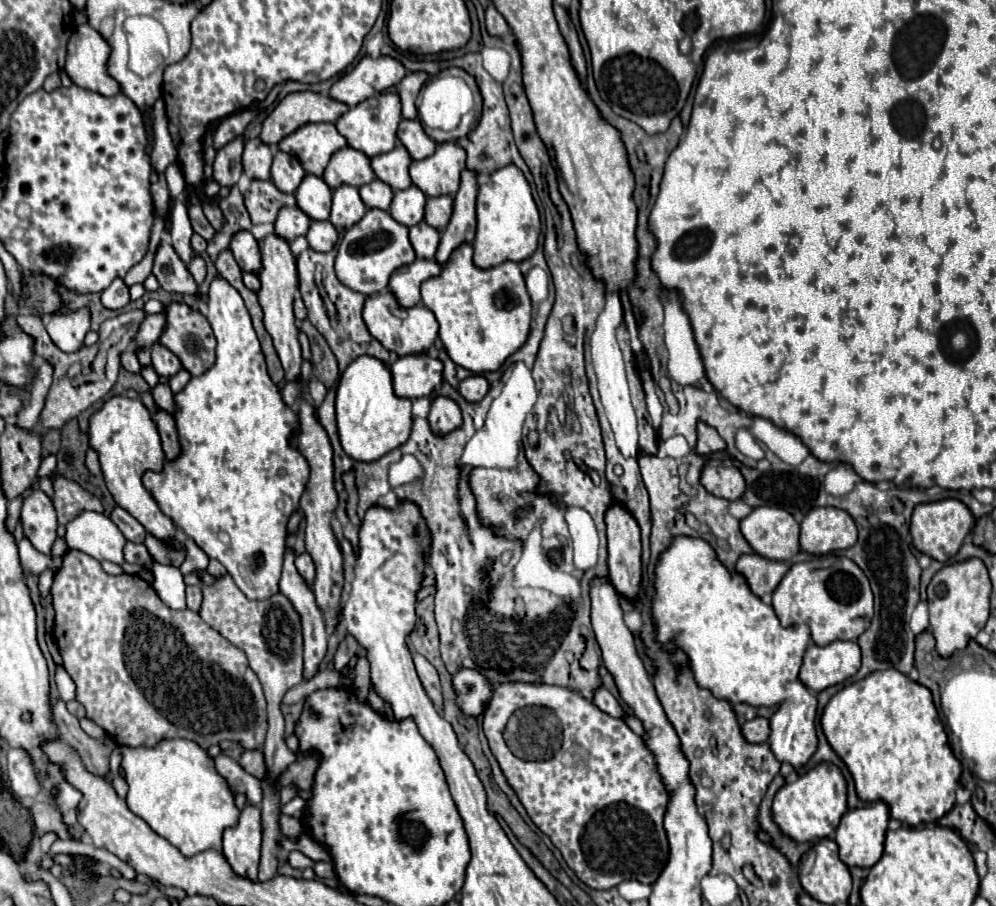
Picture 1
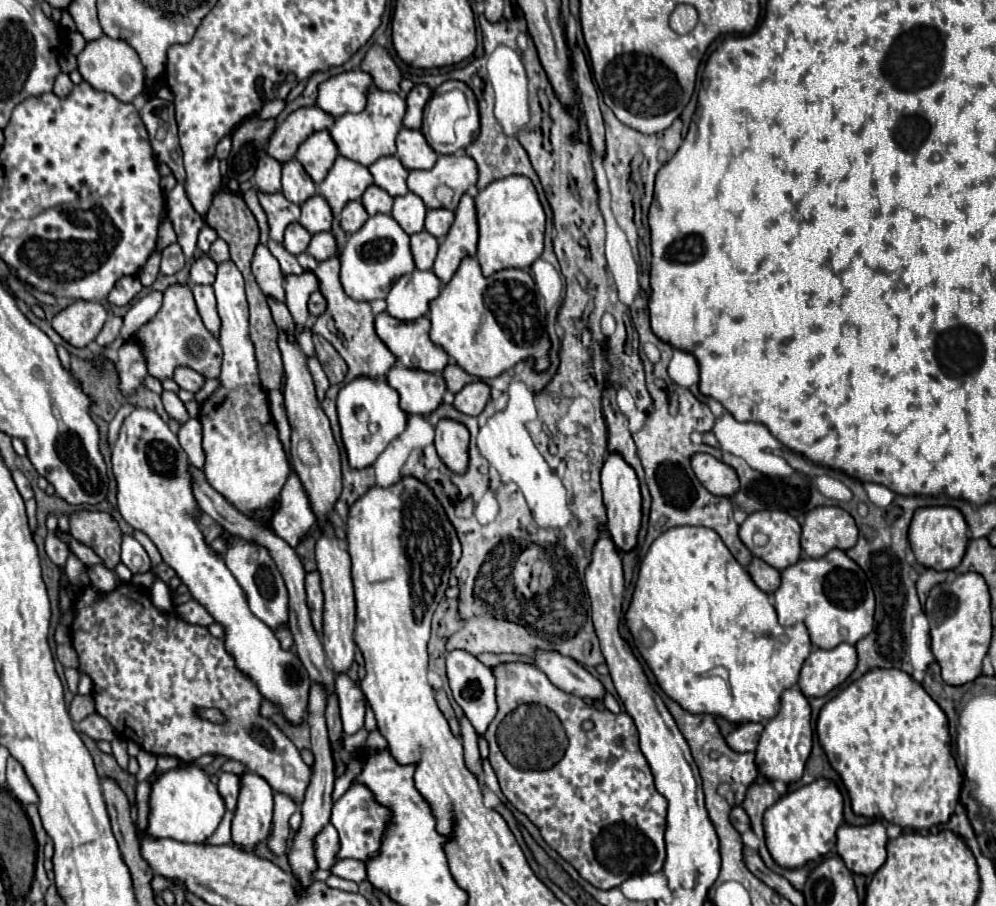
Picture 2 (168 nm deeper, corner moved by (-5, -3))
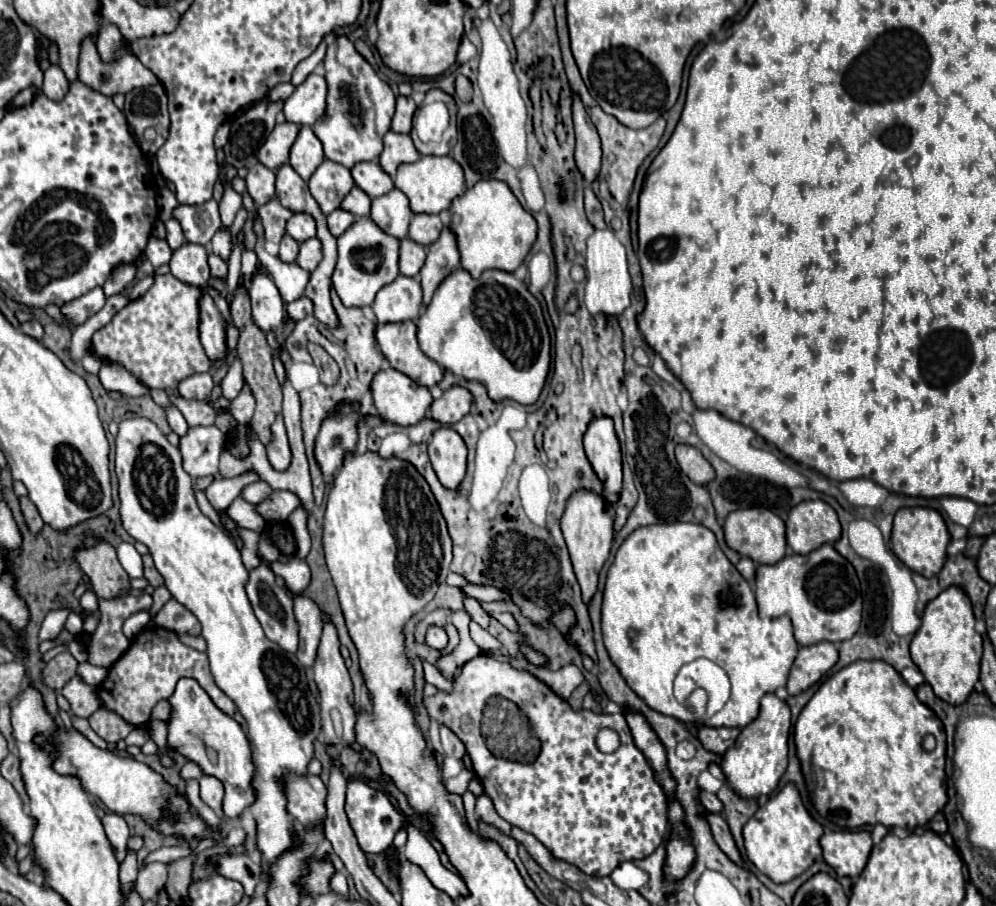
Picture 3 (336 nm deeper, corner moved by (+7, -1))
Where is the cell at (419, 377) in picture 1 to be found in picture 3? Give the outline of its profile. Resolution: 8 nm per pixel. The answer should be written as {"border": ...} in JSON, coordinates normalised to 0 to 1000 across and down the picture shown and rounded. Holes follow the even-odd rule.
{"border":[[[398,407],[380,409],[371,429],[376,451],[388,467],[412,471],[430,458],[434,445],[432,432]]]}

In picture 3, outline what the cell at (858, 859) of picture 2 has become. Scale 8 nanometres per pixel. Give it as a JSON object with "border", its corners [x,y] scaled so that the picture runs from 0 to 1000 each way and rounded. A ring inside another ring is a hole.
{"border":[[[829,917],[823,935],[827,950],[843,968],[861,968],[873,946],[876,924],[871,917]]]}

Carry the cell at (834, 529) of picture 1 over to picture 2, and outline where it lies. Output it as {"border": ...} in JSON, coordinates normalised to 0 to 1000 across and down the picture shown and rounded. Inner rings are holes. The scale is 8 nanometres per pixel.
{"border":[[[819,560],[805,579],[805,606],[811,615],[827,615],[835,606],[853,606],[861,597],[861,582],[843,560]]]}

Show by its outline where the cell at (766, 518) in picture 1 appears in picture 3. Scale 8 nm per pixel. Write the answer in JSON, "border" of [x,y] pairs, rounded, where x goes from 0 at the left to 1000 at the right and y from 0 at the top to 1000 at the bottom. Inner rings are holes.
{"border":[[[751,560],[733,566],[727,577],[727,588],[729,588],[729,602],[747,615],[753,615],[757,621],[775,624],[783,619],[789,610],[787,575],[769,560]]]}

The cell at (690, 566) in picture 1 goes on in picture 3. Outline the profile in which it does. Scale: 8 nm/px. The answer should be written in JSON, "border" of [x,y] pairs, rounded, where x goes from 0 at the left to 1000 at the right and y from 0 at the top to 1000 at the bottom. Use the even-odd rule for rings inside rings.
{"border":[[[665,577],[637,584],[622,606],[608,635],[604,659],[604,703],[614,732],[629,749],[631,758],[657,785],[679,791],[685,798],[701,796],[707,776],[695,772],[699,787],[693,787],[675,767],[675,752],[685,734],[709,725],[723,734],[735,754],[731,776],[707,800],[713,802],[749,802],[755,798],[763,783],[763,772],[789,756],[791,741],[801,721],[801,710],[795,701],[791,681],[783,685],[765,685],[753,646],[745,639],[741,628],[729,617],[713,584],[701,577]]]}

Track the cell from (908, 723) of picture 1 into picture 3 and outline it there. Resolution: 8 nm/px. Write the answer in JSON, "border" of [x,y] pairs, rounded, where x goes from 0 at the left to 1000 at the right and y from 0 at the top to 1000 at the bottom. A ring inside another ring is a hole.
{"border":[[[857,730],[855,734],[843,738],[835,747],[831,747],[821,758],[821,763],[815,767],[815,772],[811,774],[811,778],[807,780],[807,787],[803,787],[803,791],[797,800],[797,820],[799,820],[799,833],[801,833],[803,844],[805,844],[805,855],[807,855],[809,869],[815,875],[817,893],[827,904],[839,908],[841,913],[861,915],[861,913],[867,913],[867,911],[886,908],[890,913],[920,915],[924,911],[930,911],[950,889],[950,882],[952,882],[952,877],[950,877],[950,851],[948,851],[948,847],[950,847],[950,811],[948,811],[946,796],[938,789],[936,783],[932,783],[930,778],[926,778],[922,774],[920,763],[916,758],[912,758],[910,752],[904,747],[904,743],[896,734],[892,734],[890,730]],[[932,809],[940,813],[940,827],[938,829],[928,829],[928,825],[926,825],[926,816]]]}

